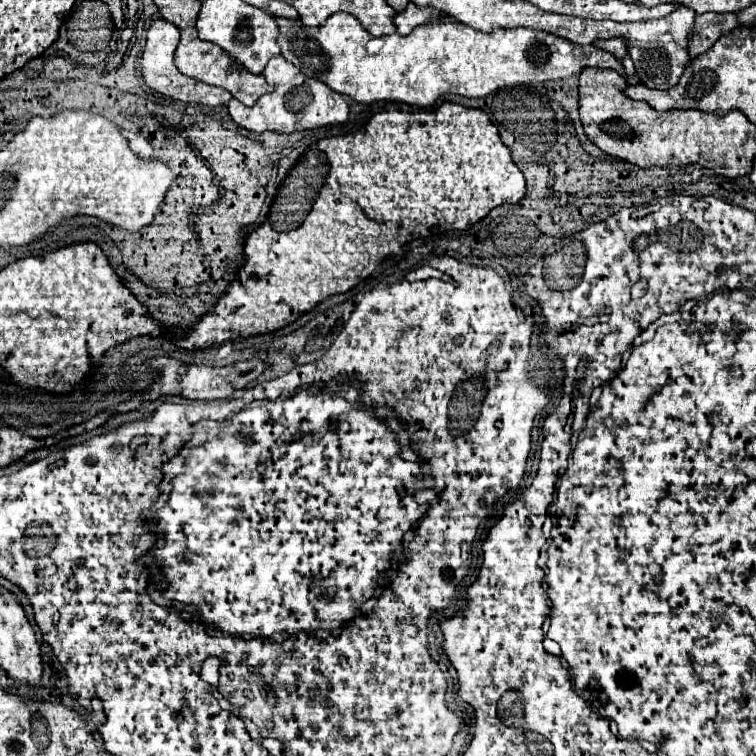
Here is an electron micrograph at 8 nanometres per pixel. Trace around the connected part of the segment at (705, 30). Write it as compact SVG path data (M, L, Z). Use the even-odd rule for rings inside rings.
M699 14L693 22L693 32L689 34L689 54L697 58L709 50L721 36L729 34L739 26L737 14Z

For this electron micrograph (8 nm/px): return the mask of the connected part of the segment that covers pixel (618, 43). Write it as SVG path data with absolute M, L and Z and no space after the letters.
M611 38L611 40L597 40L593 42L597 48L601 50L607 50L611 52L615 58L621 60L621 64L625 66L625 72L627 76L633 76L635 68L633 68L633 62L631 62L631 56L627 54L627 38Z

